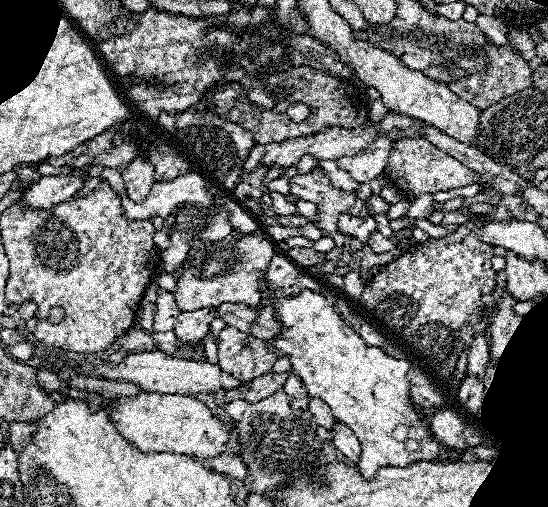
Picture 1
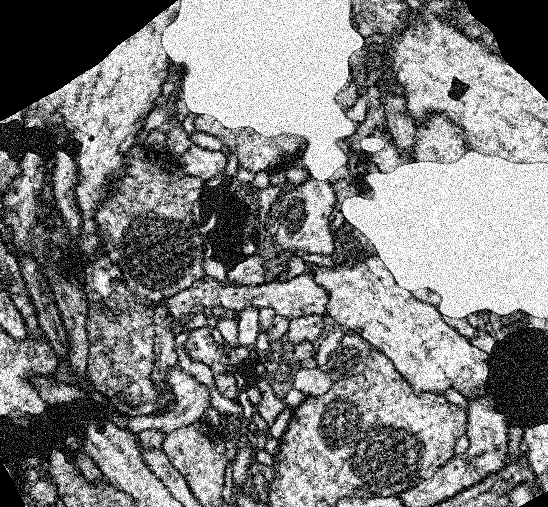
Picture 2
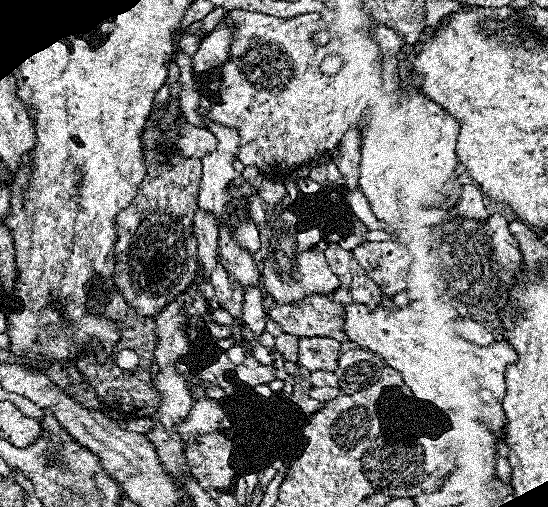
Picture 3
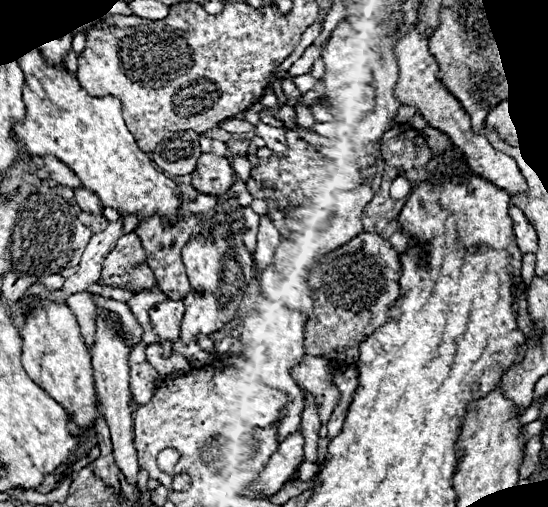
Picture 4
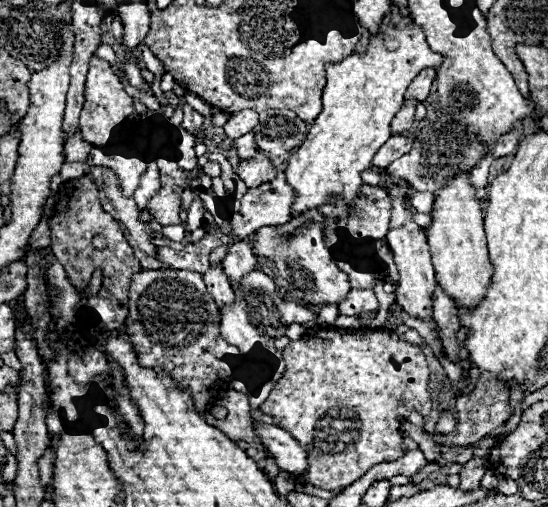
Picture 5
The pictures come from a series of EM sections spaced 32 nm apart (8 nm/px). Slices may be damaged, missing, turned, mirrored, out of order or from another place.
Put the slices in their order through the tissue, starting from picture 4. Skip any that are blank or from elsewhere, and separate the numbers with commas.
4, 3, 1, 5, 2

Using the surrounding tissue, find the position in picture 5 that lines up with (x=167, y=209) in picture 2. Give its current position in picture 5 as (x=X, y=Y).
(x=202, y=347)

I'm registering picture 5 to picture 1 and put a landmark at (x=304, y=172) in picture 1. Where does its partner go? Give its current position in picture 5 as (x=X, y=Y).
(x=155, y=215)

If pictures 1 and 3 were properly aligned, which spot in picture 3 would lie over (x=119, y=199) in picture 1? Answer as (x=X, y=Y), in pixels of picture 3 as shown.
(x=218, y=126)

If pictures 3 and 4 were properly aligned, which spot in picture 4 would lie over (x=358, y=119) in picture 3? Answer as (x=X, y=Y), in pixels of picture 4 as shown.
(x=136, y=411)

